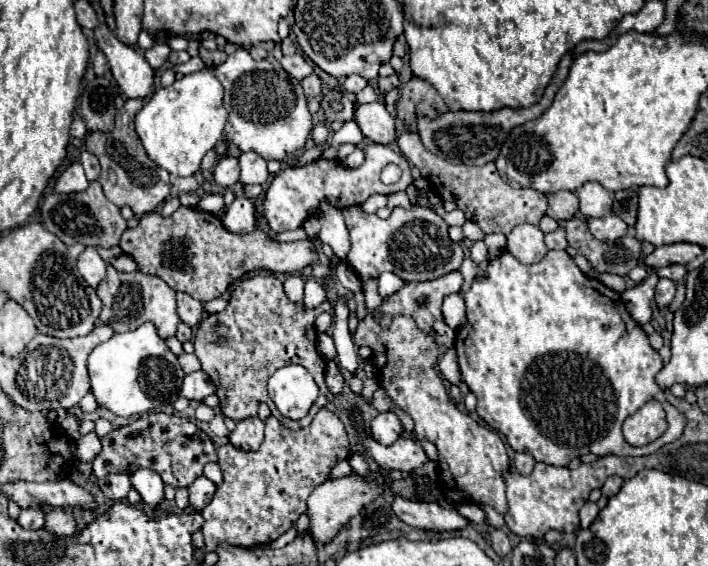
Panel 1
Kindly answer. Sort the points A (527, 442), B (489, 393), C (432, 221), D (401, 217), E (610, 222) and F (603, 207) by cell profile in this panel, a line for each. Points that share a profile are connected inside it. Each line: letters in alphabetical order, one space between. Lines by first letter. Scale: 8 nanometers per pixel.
A B
C D
E
F

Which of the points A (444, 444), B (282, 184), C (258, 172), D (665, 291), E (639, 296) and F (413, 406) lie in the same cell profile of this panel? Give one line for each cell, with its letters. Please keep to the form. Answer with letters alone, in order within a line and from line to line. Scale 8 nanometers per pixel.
A F
B
C
D
E

